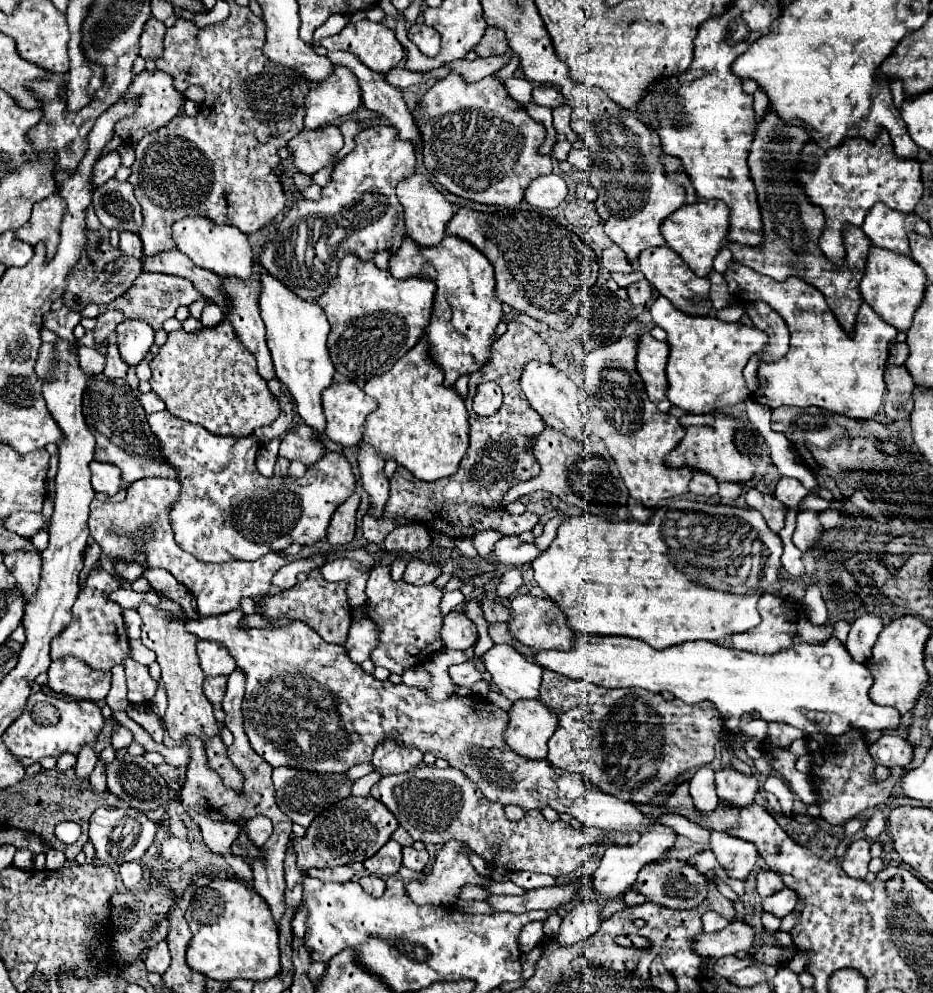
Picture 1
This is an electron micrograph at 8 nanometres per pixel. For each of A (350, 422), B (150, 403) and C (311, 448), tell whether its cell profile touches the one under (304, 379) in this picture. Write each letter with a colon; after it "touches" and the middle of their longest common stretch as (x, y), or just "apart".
A: touches (322, 406)
B: apart
C: touches (311, 431)

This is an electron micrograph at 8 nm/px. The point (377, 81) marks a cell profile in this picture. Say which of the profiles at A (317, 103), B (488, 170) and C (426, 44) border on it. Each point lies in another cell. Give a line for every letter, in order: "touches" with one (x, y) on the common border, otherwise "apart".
A: touches (354, 76)
B: touches (416, 124)
C: apart

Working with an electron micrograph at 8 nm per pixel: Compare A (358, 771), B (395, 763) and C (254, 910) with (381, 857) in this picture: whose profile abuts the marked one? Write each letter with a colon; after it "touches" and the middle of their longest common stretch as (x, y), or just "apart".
A: apart
B: apart
C: apart

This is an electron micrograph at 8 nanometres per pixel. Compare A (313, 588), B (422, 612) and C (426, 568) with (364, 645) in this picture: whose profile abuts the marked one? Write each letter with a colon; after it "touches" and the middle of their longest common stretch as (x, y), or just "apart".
A: touches (348, 631)
B: touches (375, 636)
C: apart

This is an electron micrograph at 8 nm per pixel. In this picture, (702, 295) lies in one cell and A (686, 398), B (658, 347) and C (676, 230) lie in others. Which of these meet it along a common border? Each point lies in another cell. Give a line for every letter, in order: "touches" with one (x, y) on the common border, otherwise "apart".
A: touches (682, 311)
B: apart
C: touches (685, 262)

